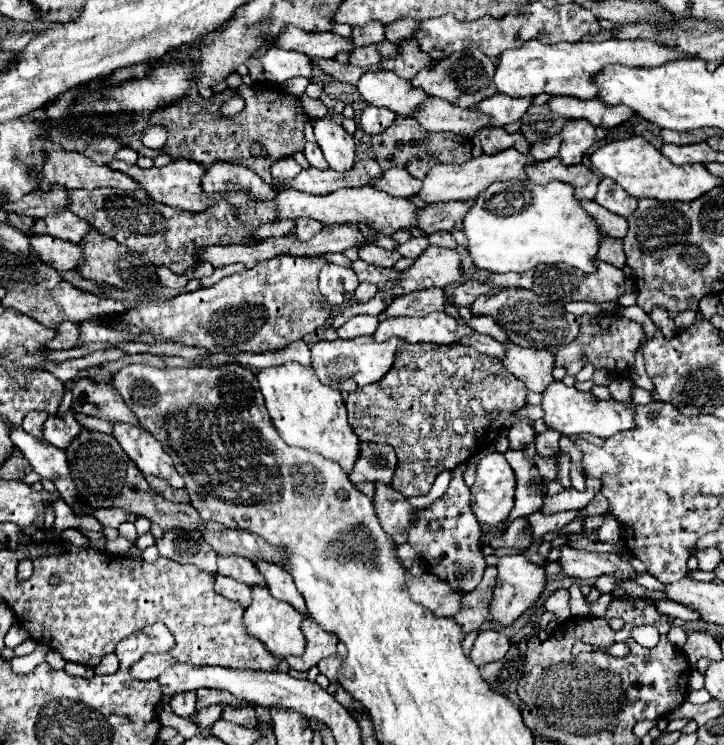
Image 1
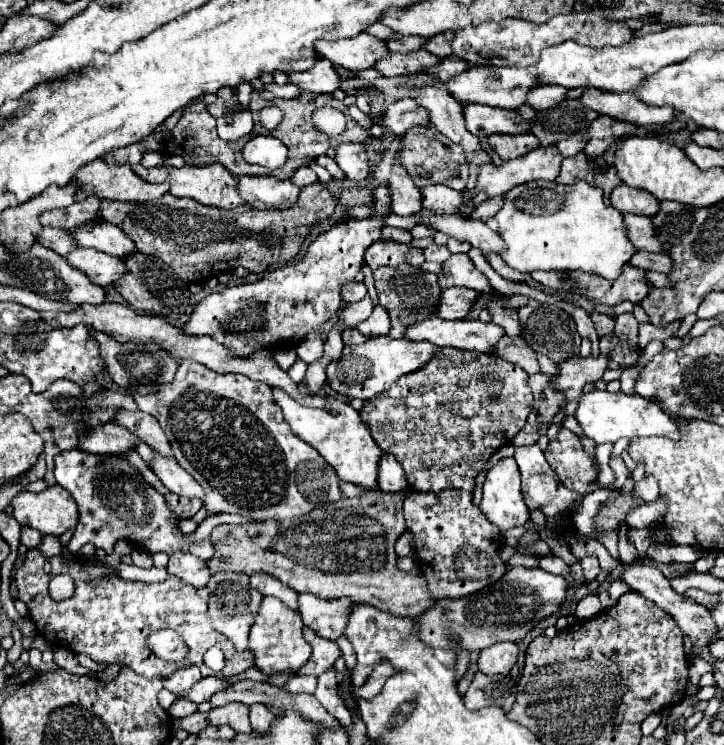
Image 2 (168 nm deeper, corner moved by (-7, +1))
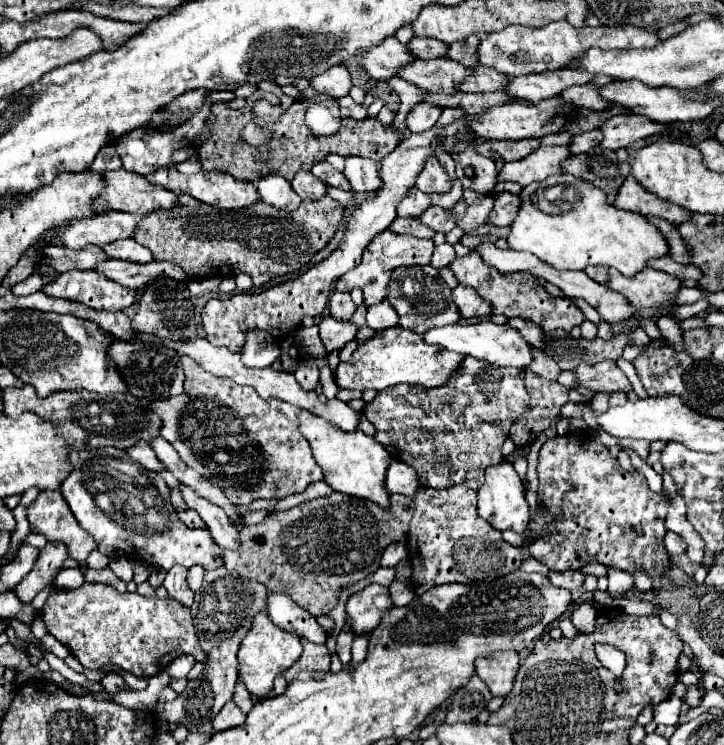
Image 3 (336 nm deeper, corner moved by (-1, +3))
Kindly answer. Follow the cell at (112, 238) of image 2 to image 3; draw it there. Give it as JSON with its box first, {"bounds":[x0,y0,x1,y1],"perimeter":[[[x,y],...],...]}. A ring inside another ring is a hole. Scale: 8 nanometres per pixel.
{"bounds":[102,239,152,263],"perimeter":[[[118,239],[114,243],[102,245],[102,251],[106,253],[106,257],[112,257],[112,259],[124,259],[124,261],[134,261],[134,263],[152,261],[152,253],[140,243],[136,243],[134,239]]]}

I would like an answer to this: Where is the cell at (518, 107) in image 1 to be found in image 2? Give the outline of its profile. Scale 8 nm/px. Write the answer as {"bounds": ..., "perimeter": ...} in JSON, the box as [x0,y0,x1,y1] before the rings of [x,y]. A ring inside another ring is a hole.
{"bounds":[526,87,566,111],"perimeter":[[[534,87],[530,93],[528,93],[528,99],[526,103],[532,105],[536,111],[542,111],[542,109],[550,109],[554,107],[556,103],[562,103],[566,99],[566,89],[564,87]]]}

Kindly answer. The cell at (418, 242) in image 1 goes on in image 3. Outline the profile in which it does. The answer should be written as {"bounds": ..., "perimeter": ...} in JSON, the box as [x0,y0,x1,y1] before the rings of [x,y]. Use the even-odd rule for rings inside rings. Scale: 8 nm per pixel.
{"bounds":[432,243,456,269],"perimeter":[[[448,243],[436,245],[436,247],[434,247],[434,253],[432,253],[432,265],[434,265],[436,269],[448,267],[454,257],[456,257],[456,253],[454,253],[454,247],[452,247],[452,245],[448,245]]]}

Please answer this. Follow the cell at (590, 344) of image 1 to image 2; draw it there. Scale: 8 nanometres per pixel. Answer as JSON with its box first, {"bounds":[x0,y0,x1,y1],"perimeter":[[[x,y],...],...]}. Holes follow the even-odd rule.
{"bounds":[640,320,681,349],"perimeter":[[[677,320],[671,324],[669,324],[667,327],[660,328],[656,327],[656,325],[650,325],[650,323],[642,323],[640,325],[640,349],[642,347],[646,347],[652,339],[666,339],[668,337],[673,336],[679,329],[681,324],[680,320]]]}

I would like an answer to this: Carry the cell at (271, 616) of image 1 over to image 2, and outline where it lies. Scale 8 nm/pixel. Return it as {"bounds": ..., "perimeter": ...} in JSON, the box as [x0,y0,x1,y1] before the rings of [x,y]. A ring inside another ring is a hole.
{"bounds":[250,597,310,675],"perimeter":[[[264,597],[260,613],[256,617],[256,623],[250,631],[250,651],[254,655],[254,665],[260,669],[264,675],[276,675],[284,671],[296,673],[308,659],[310,659],[310,645],[302,637],[302,619],[300,613],[288,611],[284,603],[272,597]]]}

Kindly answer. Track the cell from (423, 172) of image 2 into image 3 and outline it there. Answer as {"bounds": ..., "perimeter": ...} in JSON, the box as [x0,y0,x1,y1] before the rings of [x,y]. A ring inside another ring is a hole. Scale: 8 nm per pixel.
{"bounds":[416,155,452,195],"perimeter":[[[436,155],[430,157],[430,161],[426,161],[426,165],[422,169],[422,175],[418,175],[416,187],[422,193],[426,193],[426,195],[432,195],[432,193],[448,193],[452,189],[452,179],[444,171],[444,167],[440,165],[440,161],[438,161]]]}

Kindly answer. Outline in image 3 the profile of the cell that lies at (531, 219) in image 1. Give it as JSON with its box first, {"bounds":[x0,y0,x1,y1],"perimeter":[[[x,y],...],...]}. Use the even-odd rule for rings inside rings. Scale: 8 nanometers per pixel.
{"bounds":[506,175,668,277],"perimeter":[[[554,175],[546,181],[532,183],[524,187],[518,197],[520,211],[510,225],[510,233],[506,237],[508,247],[532,253],[556,269],[586,269],[588,265],[604,265],[618,269],[624,277],[632,277],[646,267],[648,259],[662,257],[668,251],[662,233],[654,225],[636,213],[608,205],[602,189],[576,179],[574,175]],[[552,185],[564,187],[560,211],[554,213],[552,203],[544,203],[544,189]]]}

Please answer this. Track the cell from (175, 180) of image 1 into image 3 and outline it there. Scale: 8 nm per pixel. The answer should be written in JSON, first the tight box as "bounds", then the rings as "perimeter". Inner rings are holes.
{"bounds":[148,167,258,209],"perimeter":[[[166,167],[166,169],[156,169],[154,173],[150,173],[148,179],[150,179],[150,183],[162,185],[162,187],[174,191],[176,195],[188,193],[194,199],[208,203],[208,205],[214,205],[214,207],[220,207],[220,209],[240,209],[240,207],[246,207],[246,205],[252,205],[258,201],[258,193],[256,193],[254,183],[238,181],[232,175],[222,173],[222,171],[202,171],[196,175],[184,175],[176,167]]]}

